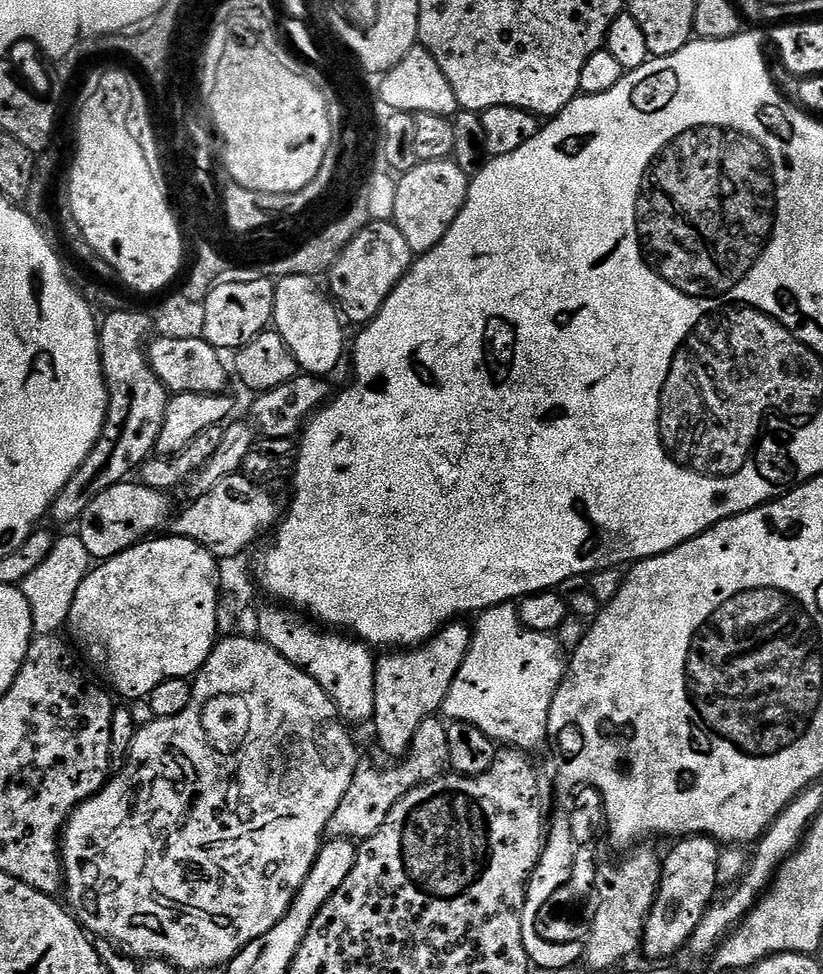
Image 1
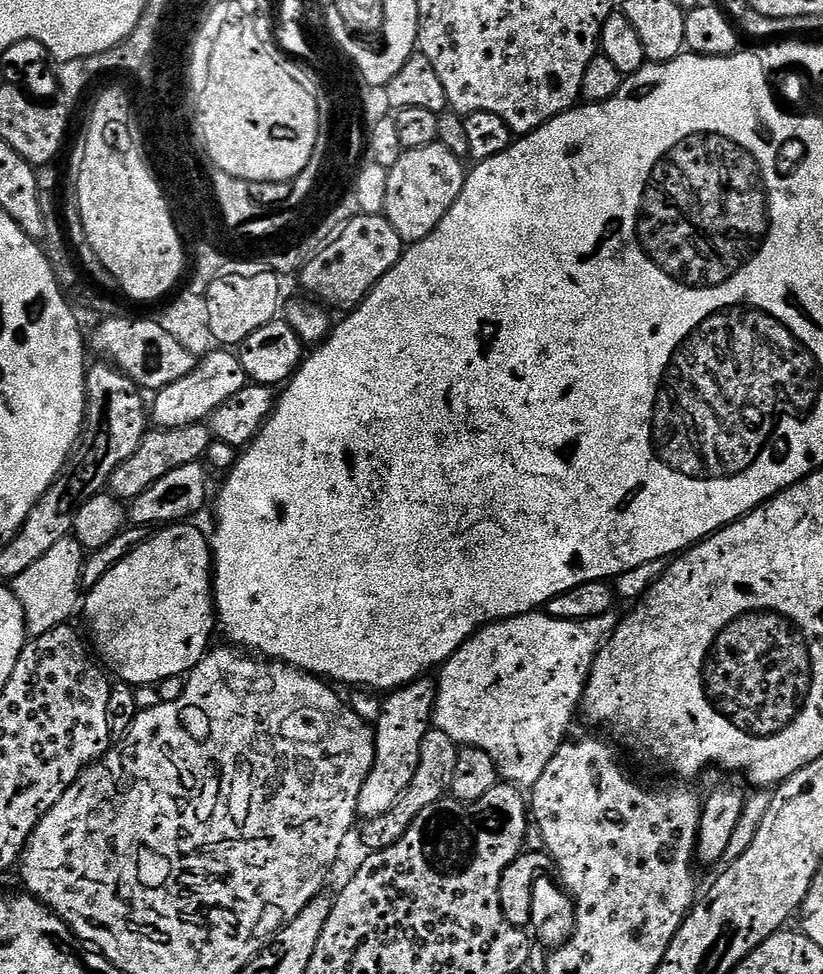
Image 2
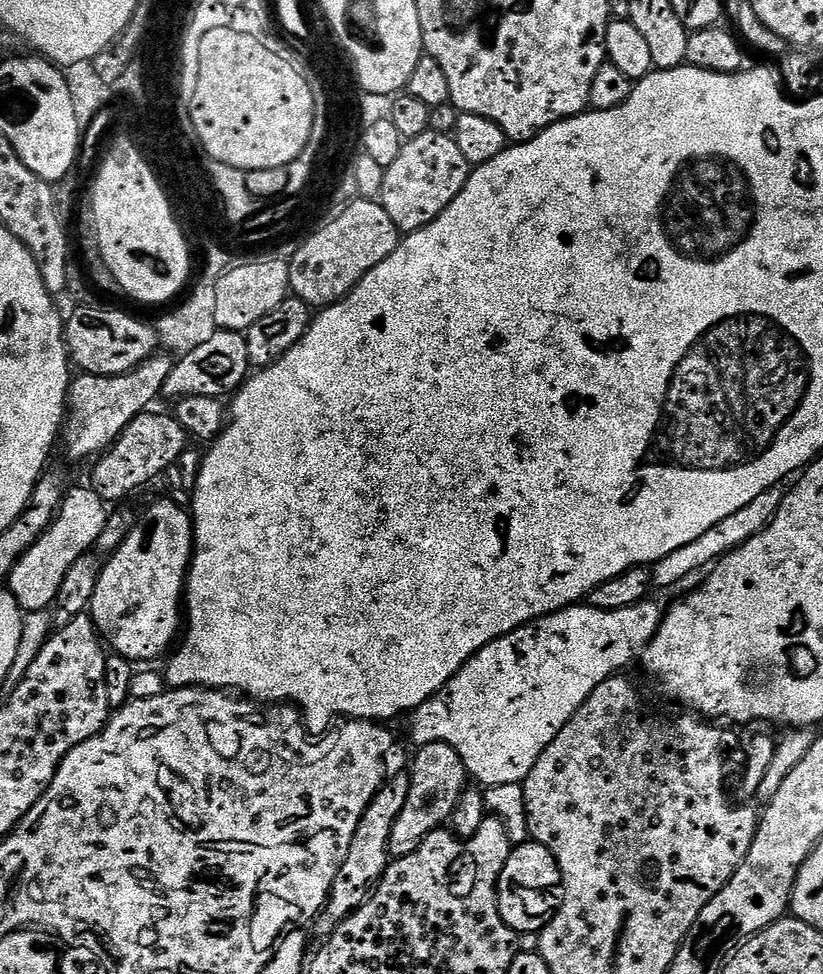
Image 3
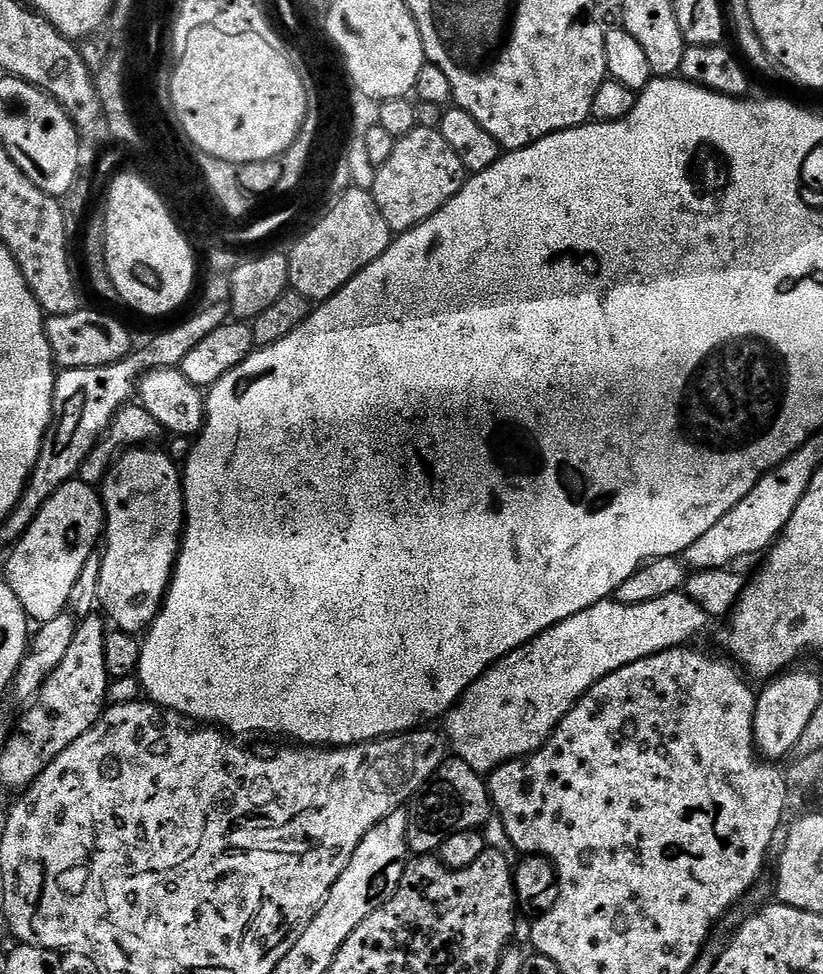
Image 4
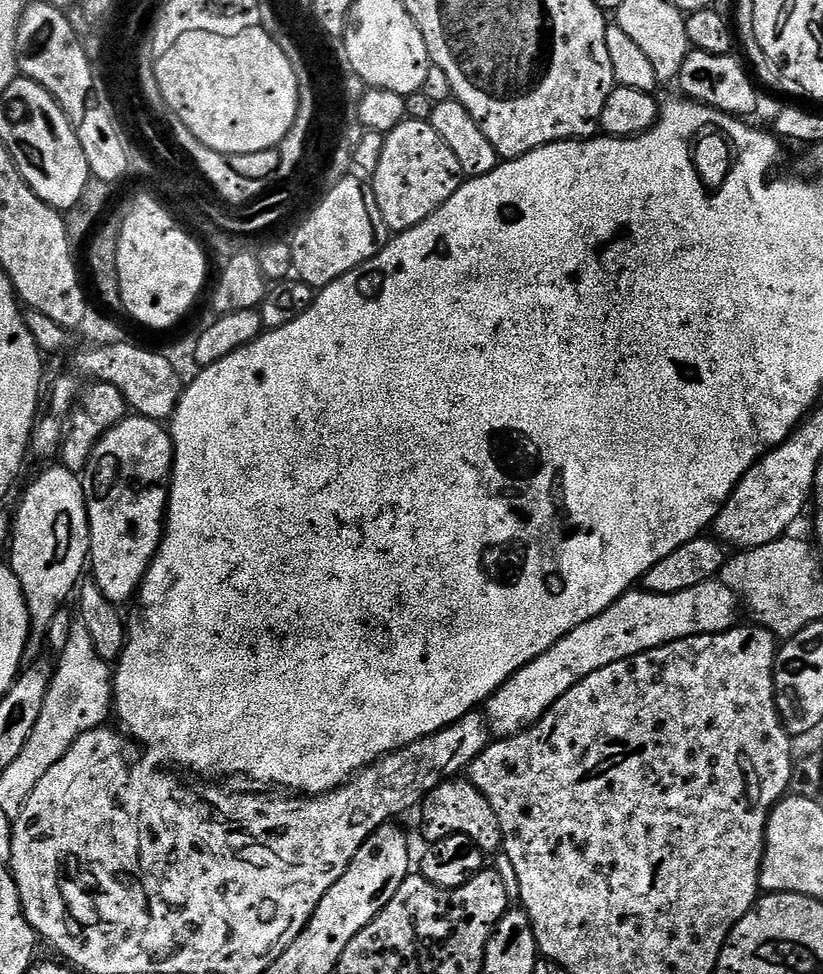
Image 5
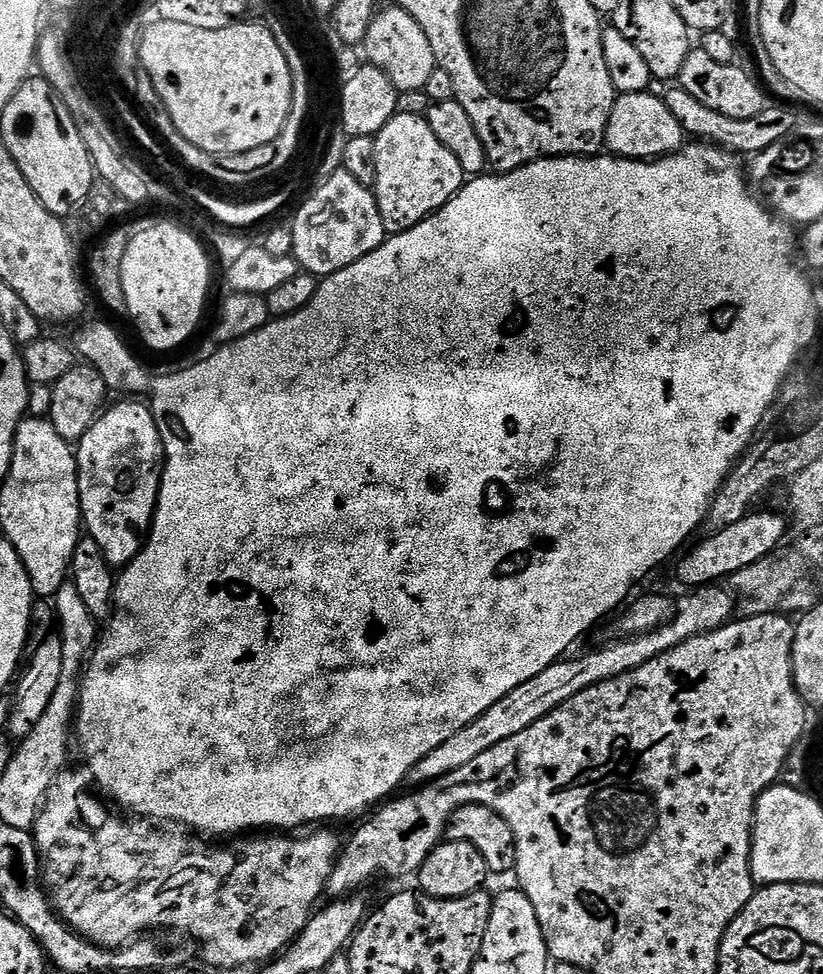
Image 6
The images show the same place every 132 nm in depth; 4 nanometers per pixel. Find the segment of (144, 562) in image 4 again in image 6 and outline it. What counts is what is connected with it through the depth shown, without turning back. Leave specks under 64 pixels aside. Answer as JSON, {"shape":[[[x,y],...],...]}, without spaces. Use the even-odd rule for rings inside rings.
{"shape":[[[132,398],[124,399],[128,400],[122,401],[121,404],[113,403],[100,419],[94,422],[94,426],[86,430],[75,449],[82,524],[87,535],[101,547],[106,562],[111,566],[130,563],[143,548],[152,520],[156,517],[160,477],[164,474],[164,443],[158,434],[151,407],[144,402],[135,404],[132,401],[135,399]]]}

